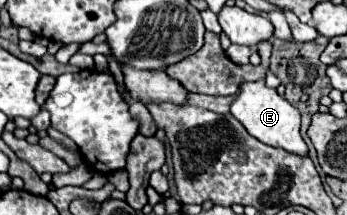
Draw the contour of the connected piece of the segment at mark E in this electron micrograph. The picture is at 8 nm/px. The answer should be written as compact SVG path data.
M264 80L244 82L240 86L240 94L232 102L230 112L260 142L264 142L268 146L284 148L284 150L288 150L292 154L298 154L298 156L308 156L308 146L300 136L300 112L290 102L286 102L276 90L268 88L264 84Z

